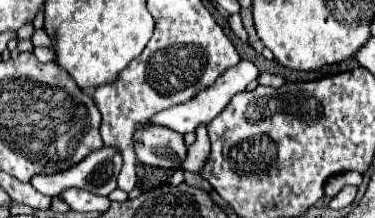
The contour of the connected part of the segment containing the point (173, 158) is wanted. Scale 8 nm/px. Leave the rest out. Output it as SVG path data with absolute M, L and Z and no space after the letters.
M140 124L134 132L134 150L142 164L158 168L178 168L186 160L182 134L154 124Z

